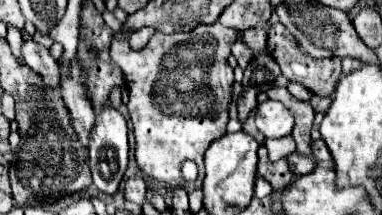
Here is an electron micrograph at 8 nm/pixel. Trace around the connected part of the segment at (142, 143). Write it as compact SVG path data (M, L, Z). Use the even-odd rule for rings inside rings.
M221 23L199 25L189 33L173 33L173 35L155 33L143 51L133 51L127 41L113 39L111 59L115 65L123 69L125 83L129 89L127 107L129 107L133 133L135 133L135 159L141 171L149 175L151 179L167 183L169 187L175 187L177 183L181 183L189 193L195 189L201 189L203 177L205 177L203 155L215 139L225 135L225 127L229 121L227 109L231 103L233 69L229 67L227 57L231 55L231 47L237 35L239 35L237 29L225 27ZM187 159L195 161L199 167L199 177L195 181L185 181L181 175L181 165Z

